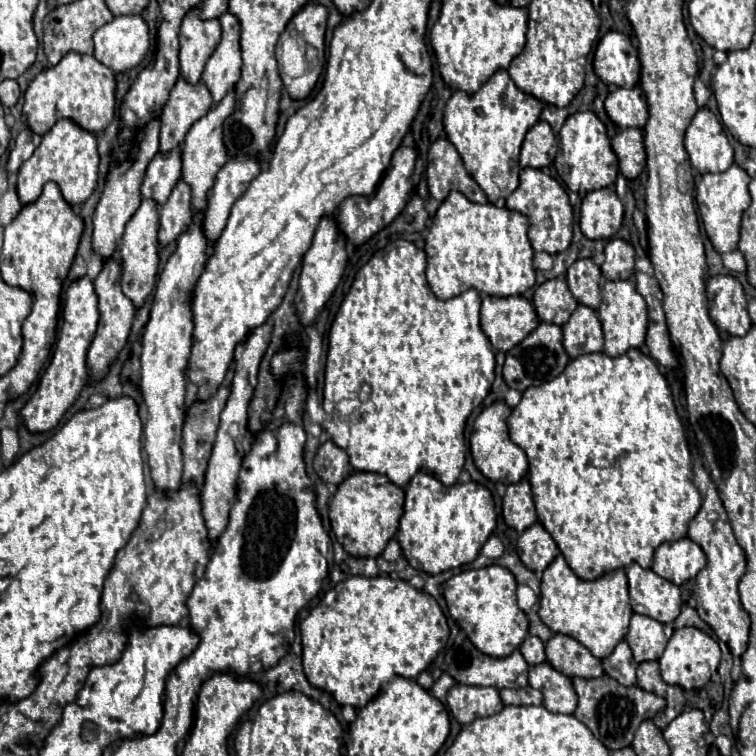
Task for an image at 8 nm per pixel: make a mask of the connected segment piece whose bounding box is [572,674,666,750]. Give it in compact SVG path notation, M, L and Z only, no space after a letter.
M600 676L600 678L574 678L572 680L574 690L578 694L578 708L574 710L574 716L590 728L590 732L608 748L608 750L620 750L632 744L636 728L644 722L654 718L656 712L660 712L666 706L666 700L652 694L644 692L638 686L622 686L610 676Z

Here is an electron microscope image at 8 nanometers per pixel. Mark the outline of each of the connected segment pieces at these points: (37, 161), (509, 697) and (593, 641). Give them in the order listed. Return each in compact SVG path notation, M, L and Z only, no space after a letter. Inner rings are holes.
M58 120L52 126L52 130L42 136L42 142L34 150L34 154L20 166L16 190L20 202L26 206L38 200L42 186L46 182L56 182L60 186L64 200L72 208L76 208L84 204L86 198L94 192L96 180L98 180L98 150L94 134L82 130L72 120Z
M530 686L518 690L500 690L504 706L538 706L542 704L542 692Z
M562 556L544 570L542 576L542 594L540 594L540 620L558 634L572 636L582 646L586 646L596 658L606 658L612 654L618 642L624 640L628 632L628 622L632 608L628 602L628 580L622 568L600 576L598 580L584 582L580 580Z

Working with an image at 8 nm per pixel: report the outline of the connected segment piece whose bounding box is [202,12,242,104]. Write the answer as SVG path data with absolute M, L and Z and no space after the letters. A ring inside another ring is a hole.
M226 12L220 16L222 40L210 60L206 62L202 82L210 90L214 104L218 104L240 80L242 58L240 58L240 26L236 16Z

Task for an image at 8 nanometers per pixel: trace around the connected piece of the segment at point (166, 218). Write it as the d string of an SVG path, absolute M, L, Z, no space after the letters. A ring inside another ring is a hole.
M180 180L168 202L164 206L160 206L160 232L158 232L158 240L162 246L178 240L180 234L184 234L190 224L192 224L192 208L190 208L190 192L188 186Z

